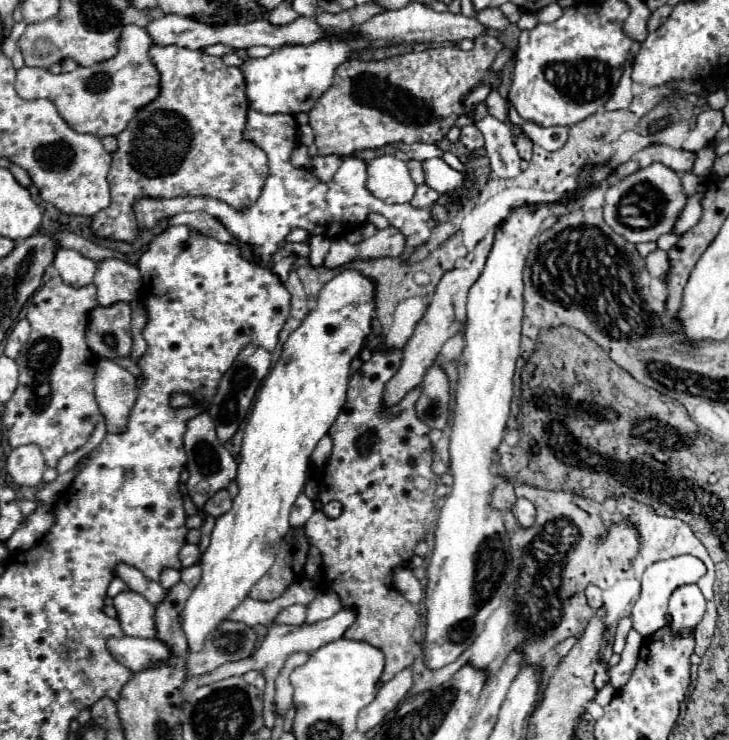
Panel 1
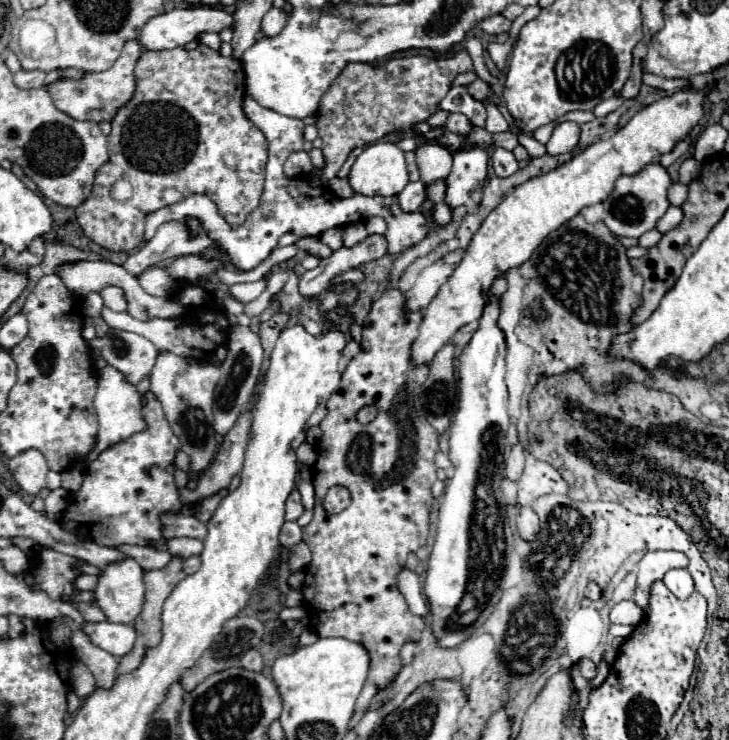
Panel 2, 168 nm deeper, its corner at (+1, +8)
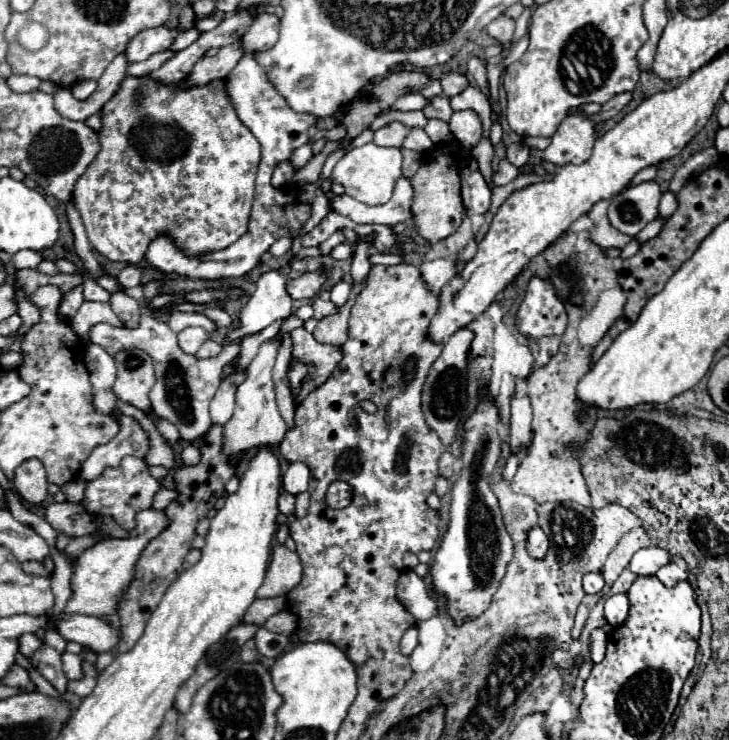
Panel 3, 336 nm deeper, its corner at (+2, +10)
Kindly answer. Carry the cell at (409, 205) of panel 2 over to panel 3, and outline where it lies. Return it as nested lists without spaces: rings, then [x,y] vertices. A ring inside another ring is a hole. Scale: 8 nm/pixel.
[[[399,178],[397,186],[393,190],[393,196],[383,206],[367,206],[363,202],[357,202],[349,194],[333,194],[327,192],[329,204],[333,210],[337,210],[341,216],[351,218],[359,224],[387,224],[395,226],[397,222],[407,222],[413,218],[411,206],[413,206],[413,186],[407,178]]]

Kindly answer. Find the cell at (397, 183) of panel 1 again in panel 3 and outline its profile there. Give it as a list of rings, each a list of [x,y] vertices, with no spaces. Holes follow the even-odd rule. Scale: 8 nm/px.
[[[373,142],[349,150],[333,168],[333,182],[339,182],[345,188],[345,194],[353,196],[359,202],[377,206],[389,202],[395,182],[401,178],[401,150],[399,148],[385,148]]]

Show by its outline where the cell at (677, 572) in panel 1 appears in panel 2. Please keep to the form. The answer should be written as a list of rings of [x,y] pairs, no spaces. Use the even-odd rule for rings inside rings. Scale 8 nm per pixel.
[[[646,552],[638,562],[638,586],[634,602],[646,612],[648,610],[648,586],[654,580],[662,580],[672,568],[686,568],[688,558],[682,552]]]

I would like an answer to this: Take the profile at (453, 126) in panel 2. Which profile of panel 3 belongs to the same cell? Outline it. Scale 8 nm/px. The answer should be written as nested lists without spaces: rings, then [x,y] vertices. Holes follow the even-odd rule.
[[[435,96],[429,100],[429,106],[423,110],[427,118],[439,118],[443,122],[449,122],[453,116],[453,108],[449,106],[449,98],[447,96]]]

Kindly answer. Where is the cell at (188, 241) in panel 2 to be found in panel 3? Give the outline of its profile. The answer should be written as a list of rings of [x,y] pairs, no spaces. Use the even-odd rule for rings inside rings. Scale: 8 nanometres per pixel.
[[[129,264],[127,268],[121,270],[121,274],[117,276],[117,282],[123,288],[133,288],[133,286],[141,284],[141,276],[143,276],[143,268],[139,264]]]

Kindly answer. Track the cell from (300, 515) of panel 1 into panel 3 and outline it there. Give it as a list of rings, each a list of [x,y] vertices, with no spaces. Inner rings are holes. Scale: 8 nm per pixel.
[[[281,492],[281,502],[279,502],[279,510],[285,514],[285,516],[293,516],[295,514],[295,496],[289,494],[289,492]]]

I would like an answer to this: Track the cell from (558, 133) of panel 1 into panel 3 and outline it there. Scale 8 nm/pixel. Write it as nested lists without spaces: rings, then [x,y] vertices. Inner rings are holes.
[[[567,116],[557,132],[551,138],[549,148],[543,152],[531,152],[531,162],[537,164],[541,160],[549,160],[557,166],[563,164],[581,164],[591,156],[591,148],[595,142],[595,130],[593,122],[581,116]]]

